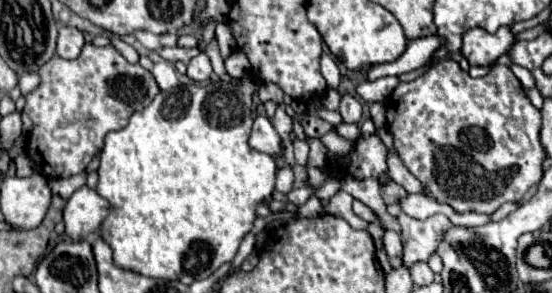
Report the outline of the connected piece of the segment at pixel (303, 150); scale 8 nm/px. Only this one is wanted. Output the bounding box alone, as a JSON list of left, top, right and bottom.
[293,140,309,166]

